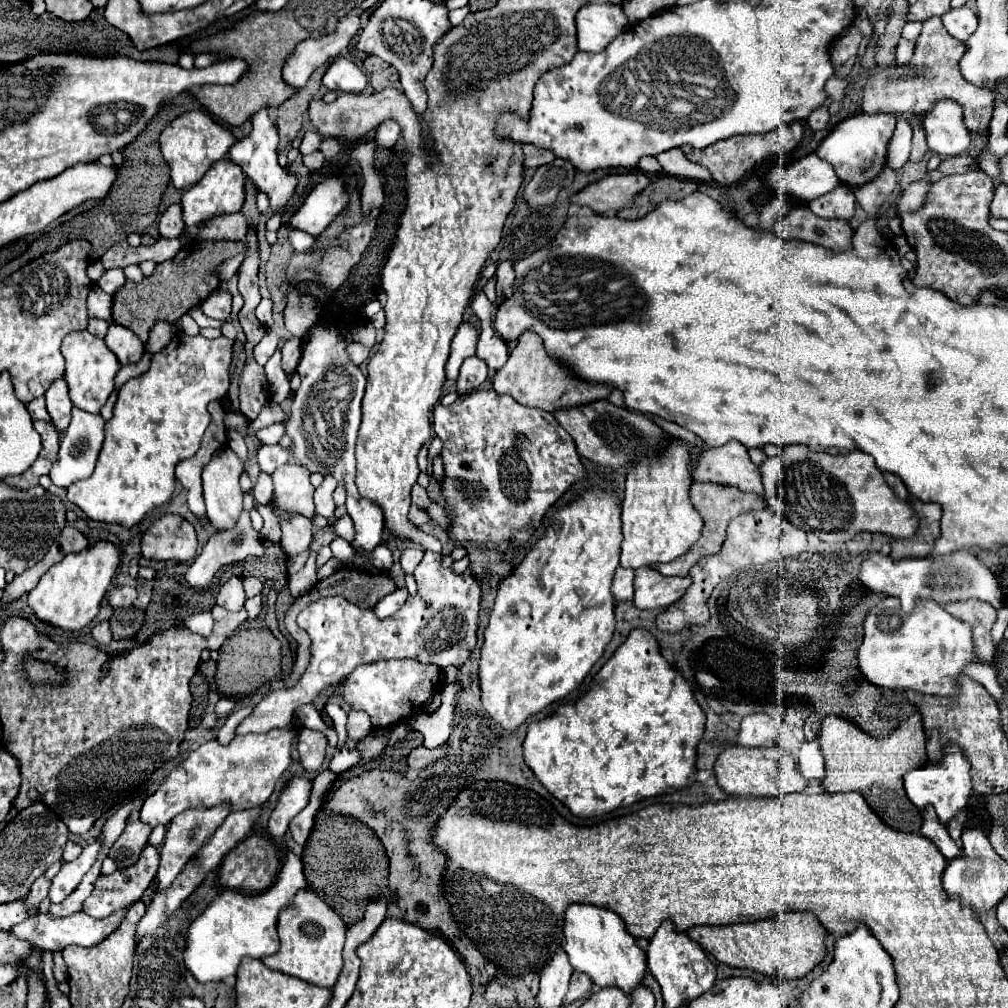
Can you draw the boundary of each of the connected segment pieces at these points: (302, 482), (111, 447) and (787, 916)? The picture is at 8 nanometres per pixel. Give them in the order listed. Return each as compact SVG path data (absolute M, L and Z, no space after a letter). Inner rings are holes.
M287 463L285 467L279 467L273 475L273 485L275 485L275 501L287 509L287 511L297 511L305 517L315 515L315 505L313 505L313 493L315 487L309 481L309 471L297 463Z
M177 333L177 335L171 339L171 343L169 343L163 351L159 351L159 353L155 353L155 355L151 357L151 365L149 365L149 369L147 369L143 375L139 375L139 377L135 377L135 379L129 379L129 381L119 389L117 403L115 403L115 407L113 407L113 417L105 423L105 441L103 441L103 449L101 449L99 459L97 459L97 467L95 467L95 471L93 471L91 477L81 479L81 481L75 481L73 485L67 487L67 499L69 499L71 503L75 503L79 509L83 509L87 517L91 517L91 519L95 519L95 521L119 523L119 525L123 525L123 527L133 527L135 523L139 523L139 521L143 519L143 515L145 515L147 511L155 509L157 505L167 503L167 501L171 499L173 491L175 491L175 475L173 475L175 465L177 465L179 461L189 459L189 457L193 457L193 455L197 453L197 449L201 447L201 439L203 439L207 427L211 425L211 413L207 411L207 405L209 405L213 399L223 399L223 397L227 395L231 361L233 361L233 341L231 341L231 339L227 339L227 337L223 337L223 335L217 337L217 339L205 339L205 337L201 337L201 335L191 337L191 335L185 335L185 333Z
M781 913L777 917L759 919L751 923L737 925L699 925L691 927L687 935L703 947L703 951L711 953L717 961L739 967L759 971L763 975L783 977L783 979L799 979L807 975L821 959L825 957L825 927L813 913Z

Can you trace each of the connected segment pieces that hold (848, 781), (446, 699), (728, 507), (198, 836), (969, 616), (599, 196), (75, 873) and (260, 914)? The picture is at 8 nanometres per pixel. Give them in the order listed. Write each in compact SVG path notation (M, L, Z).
M913 713L891 735L881 737L881 739L869 737L853 723L841 717L829 715L821 723L819 743L825 757L825 779L821 783L825 791L829 793L857 791L865 797L869 807L889 827L897 831L919 833L921 829L919 809L907 799L903 791L903 775L909 769L915 769L927 761L925 733L923 733L923 723L921 723L919 713Z
M459 683L453 685L445 685L441 689L441 707L427 715L427 713L415 713L409 719L409 725L417 731L423 733L425 737L425 747L433 749L439 747L447 741L447 737L451 735L451 727L453 727L453 709L455 709L455 697L459 691Z
M693 483L691 485L691 491L689 491L689 497L691 497L691 503L693 507L701 513L703 517L703 533L701 533L701 539L683 555L679 555L677 559L669 561L669 563L655 563L653 567L661 573L661 575L679 575L679 577L687 577L689 569L705 555L713 555L721 549L723 541L725 541L725 529L727 529L727 523L729 519L733 519L733 515L739 515L741 511L749 511L753 507L763 507L765 501L763 499L757 499L757 495L747 495L747 493L741 493L737 491L737 487L727 487L727 485L719 485L719 483Z
M221 805L221 807L211 807L211 809L189 809L171 821L171 825L167 827L165 839L163 839L161 865L157 871L157 881L159 881L157 891L159 893L167 891L173 885L175 877L183 871L187 861L201 849L201 845L205 845L205 841L215 833L215 829L225 821L227 815L229 815L229 809L225 805Z
M965 599L965 601L953 601L941 605L945 611L961 619L963 623L971 625L973 629L973 647L975 647L975 659L977 663L991 665L995 643L991 637L991 627L995 623L995 609L979 599Z
M643 173L605 175L599 181L587 185L571 197L571 203L591 207L595 213L611 209L623 209L631 205L631 197L649 185L649 177Z
M103 831L99 833L99 837L89 843L83 853L71 861L71 863L63 863L61 871L53 877L53 883L51 883L51 889L49 889L49 899L51 903L61 903L81 881L81 877L93 867L93 863L97 861L99 853L103 849Z
M285 849L279 877L269 889L261 893L243 893L231 889L223 891L189 927L189 939L185 949L187 969L201 983L221 981L227 977L235 977L245 957L263 959L267 955L277 953L279 951L277 917L283 909L293 905L293 899L301 889L307 889L303 863L291 849Z

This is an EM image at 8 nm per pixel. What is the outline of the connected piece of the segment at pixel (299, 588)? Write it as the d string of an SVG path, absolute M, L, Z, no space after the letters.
M310 550L304 569L296 575L290 574L288 576L289 589L291 589L293 597L301 597L303 593L307 593L315 585L315 581L318 581L316 577L316 556L317 552Z

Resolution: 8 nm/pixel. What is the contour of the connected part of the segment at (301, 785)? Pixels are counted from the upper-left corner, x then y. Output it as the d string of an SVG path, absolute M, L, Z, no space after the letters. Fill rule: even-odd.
M293 777L279 795L279 803L269 817L269 835L275 843L281 843L289 821L307 805L311 793L311 781L305 777Z

